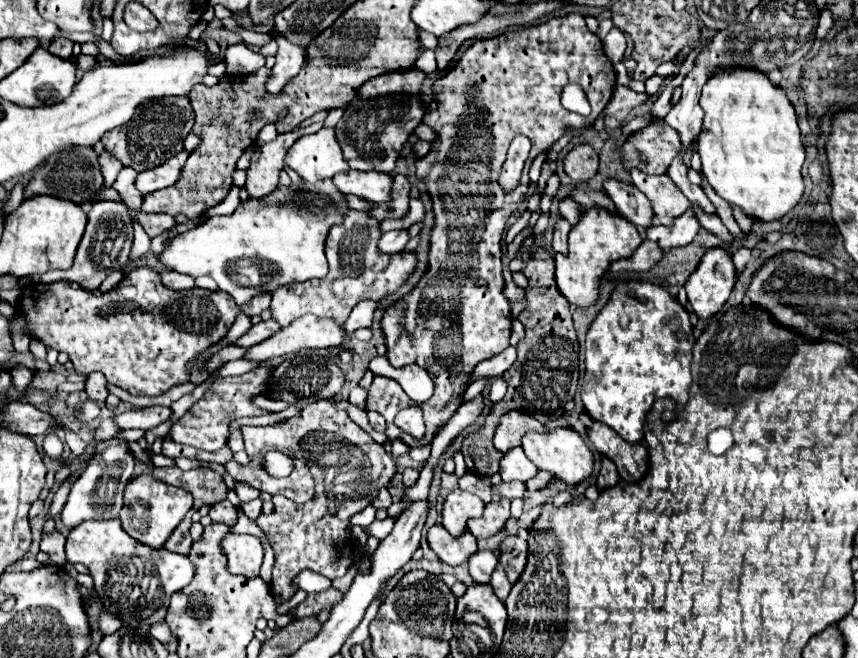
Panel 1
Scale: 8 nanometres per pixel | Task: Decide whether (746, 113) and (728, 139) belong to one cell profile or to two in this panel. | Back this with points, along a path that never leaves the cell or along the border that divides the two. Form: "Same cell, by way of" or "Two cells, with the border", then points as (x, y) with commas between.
Same cell, by way of (734, 125)

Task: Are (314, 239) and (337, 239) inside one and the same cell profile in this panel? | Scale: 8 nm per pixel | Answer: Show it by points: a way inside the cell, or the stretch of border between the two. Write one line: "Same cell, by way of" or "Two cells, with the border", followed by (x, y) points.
Two cells, with the border (286, 286), (313, 279), (322, 279), (328, 275), (329, 263), (327, 263), (325, 243), (330, 230), (334, 226), (342, 224), (348, 210)

